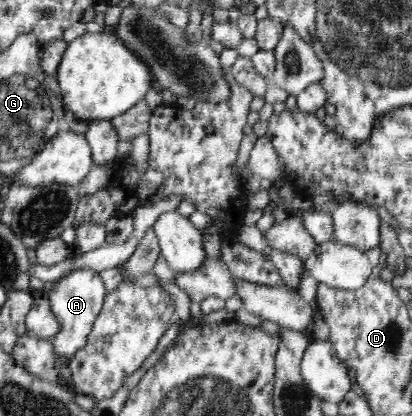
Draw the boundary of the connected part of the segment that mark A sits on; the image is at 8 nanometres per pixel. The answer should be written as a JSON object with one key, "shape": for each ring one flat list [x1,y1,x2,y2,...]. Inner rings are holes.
{"shape":[[80,268,62,276,48,294,51,311,57,319,57,324,61,325,61,330,55,334,55,339,51,340,52,348,61,365,67,364,71,358,75,358,75,354,85,348,88,334,102,309,107,292,97,271]]}

